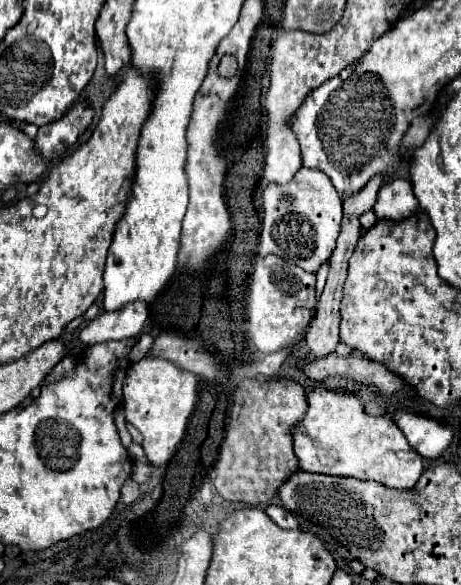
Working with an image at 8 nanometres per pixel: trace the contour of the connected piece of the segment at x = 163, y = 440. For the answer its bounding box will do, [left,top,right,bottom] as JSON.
[123,356,199,465]

